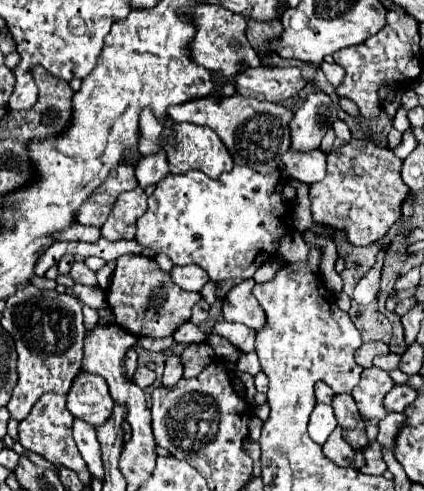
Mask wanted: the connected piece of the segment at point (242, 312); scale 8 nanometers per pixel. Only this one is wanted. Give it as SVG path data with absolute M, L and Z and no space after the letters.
M246 279L226 293L222 301L222 319L244 323L250 329L260 331L266 325L266 315L260 303L254 299L252 287L254 287L254 279Z

